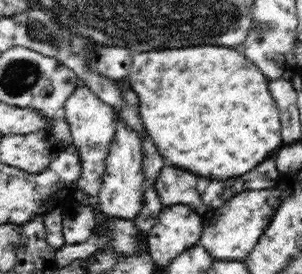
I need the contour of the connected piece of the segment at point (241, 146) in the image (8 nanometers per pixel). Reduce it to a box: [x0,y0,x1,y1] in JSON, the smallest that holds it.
[129,45,284,180]

